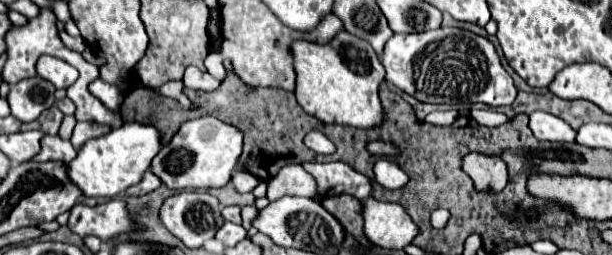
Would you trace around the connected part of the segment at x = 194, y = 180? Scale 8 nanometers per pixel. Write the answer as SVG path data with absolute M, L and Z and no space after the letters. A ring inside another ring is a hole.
M199 117L181 125L177 135L165 145L151 163L151 171L173 191L209 189L231 183L233 169L243 153L243 133L217 117Z

